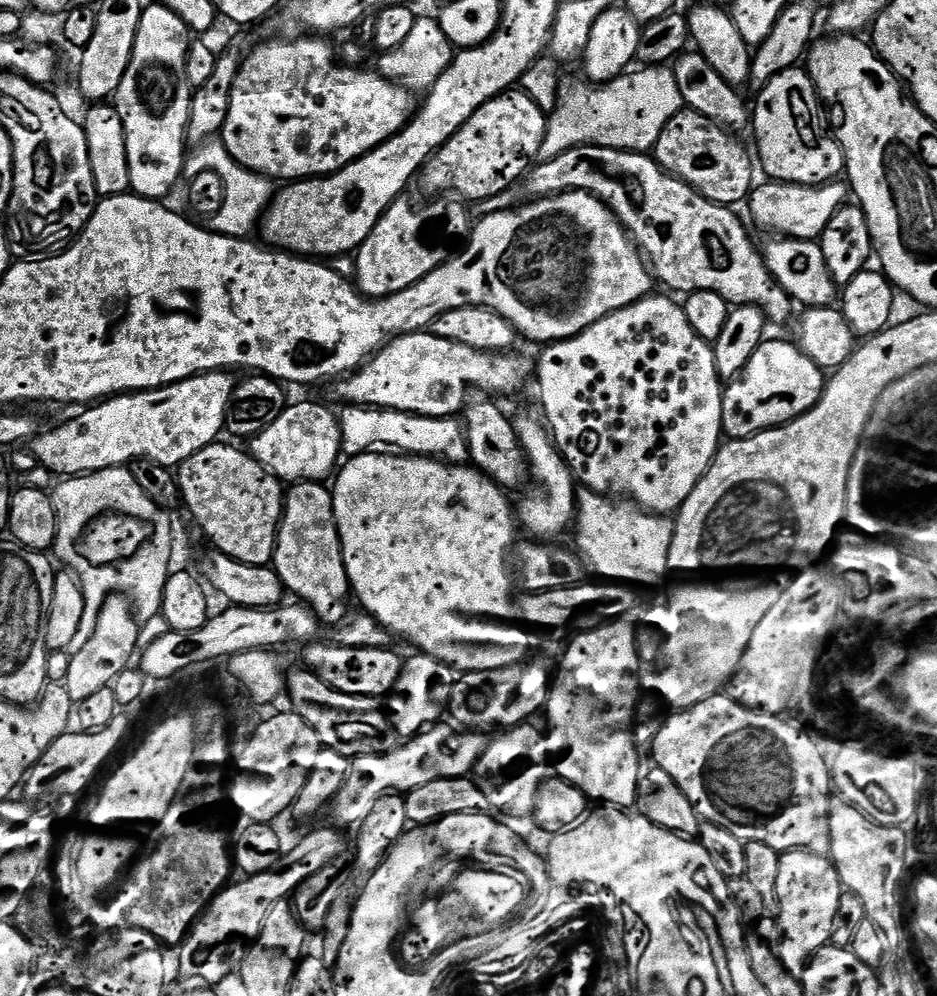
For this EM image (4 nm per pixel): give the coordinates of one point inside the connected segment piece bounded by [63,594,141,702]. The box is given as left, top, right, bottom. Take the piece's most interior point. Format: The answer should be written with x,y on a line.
109,650

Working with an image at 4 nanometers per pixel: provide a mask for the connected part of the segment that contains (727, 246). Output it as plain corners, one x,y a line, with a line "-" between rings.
580,145
537,163
525,177
527,195
534,198
564,191
589,192
603,201
619,218
620,224
650,265
653,277
672,290
687,294
710,290
729,305
754,304
764,310
769,323
784,324
794,309
794,301
770,274
763,253
752,244
741,220
731,207
710,202
676,176
669,175
647,153
618,151
616,148

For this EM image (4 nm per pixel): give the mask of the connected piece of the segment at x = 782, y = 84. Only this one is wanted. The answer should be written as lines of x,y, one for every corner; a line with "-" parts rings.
795,66
779,73
759,90
756,98
756,108
754,104
750,112
750,128
753,133
756,131
754,152
758,157
759,167
760,164
764,167
768,180
781,180
787,184
827,184
844,172
844,151
820,117
822,101
803,67

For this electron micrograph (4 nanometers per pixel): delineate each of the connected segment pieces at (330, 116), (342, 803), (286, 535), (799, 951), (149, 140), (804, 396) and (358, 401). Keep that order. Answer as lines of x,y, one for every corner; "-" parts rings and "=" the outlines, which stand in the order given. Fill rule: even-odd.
308,34
303,38
279,38
280,40
268,40
265,44
260,44
251,49
248,55
244,57
244,65
240,68
240,73
238,74
238,78
234,82
234,86
232,87
232,93
230,94
230,102
228,103
228,113
226,114
226,122
224,123
224,127
222,129
222,139
224,145
226,146
226,150
230,154
230,158
234,158
234,162
238,162
244,168
250,169
252,172
258,173
260,176
266,176
271,178
273,181
279,182
279,180
284,180
280,182
295,182
298,180
307,180
309,178
319,178
321,176
330,176
333,172
337,172
338,170
342,170
348,164
353,164
355,160
360,160
366,153
373,152
380,144
385,144
392,136
397,136
401,130
405,128
408,124
408,121
412,119
414,115
414,104
412,108
412,100
414,100
413,93
409,92
408,89
401,86
401,84
394,83
393,80
387,80
384,76
381,76
379,71
372,70
372,72
364,72
368,70
361,70
359,67
348,67
344,63
341,63
338,59
338,52
335,47
331,48
330,45
327,44
327,39
317,38
315,35
=
433,726
414,736
405,739
403,743
392,749
391,752
383,752
381,756
357,756
349,763
346,782
342,784
342,790
337,794
330,805
330,813
337,825
352,824
359,826
366,822
374,802
378,802
385,794
407,794
413,792
418,786
426,786
426,782
434,782
438,778
458,778
468,776
475,769
478,758
484,752
485,737
476,730
456,730
453,736
443,740
440,737
439,727
=
296,482
287,489
284,497
284,514
280,518
280,529
276,535
276,555
274,567
285,589
292,592
293,597
307,604
312,612
320,619
321,625
335,626
343,624
348,612
348,596
350,600
350,585
344,555
340,545
340,535
336,529
336,515
332,493
320,482
=
801,848
794,852
785,852
778,862
778,932
782,939
778,944
780,961
790,974
803,977
808,969
808,963
820,948
829,947
834,922
838,918
838,902
844,896
846,889
840,882
838,870
832,865
828,856
819,856
=
152,2
147,5
138,22
138,34
134,38
134,50
130,58
130,66
126,66
126,74
122,74
122,86
118,86
114,97
114,107
116,113
122,118
122,126
126,130
126,158
130,158
130,182
132,183
131,191
137,196
144,196
148,200
161,201
163,196
168,194
174,182
178,182
184,176
184,161
186,159
186,137
188,134
188,119
190,118
190,106
192,105
192,94
194,89
188,84
186,78
186,54
190,43
190,30
174,10
162,6
158,2
=
765,339
758,350
754,350
736,379
724,388
723,435
743,440
744,437
763,432
766,428
787,424
820,400
825,383
825,373
795,343
=
430,330
407,332
404,336
391,337
355,372
343,377
335,385
336,396
348,406
392,408
396,412
412,412
416,416
455,417
465,407
471,388
476,394
496,394
492,392
512,392
527,380
529,383
533,365
512,354
508,350
474,350
470,346
462,346
462,342
450,342
436,336

